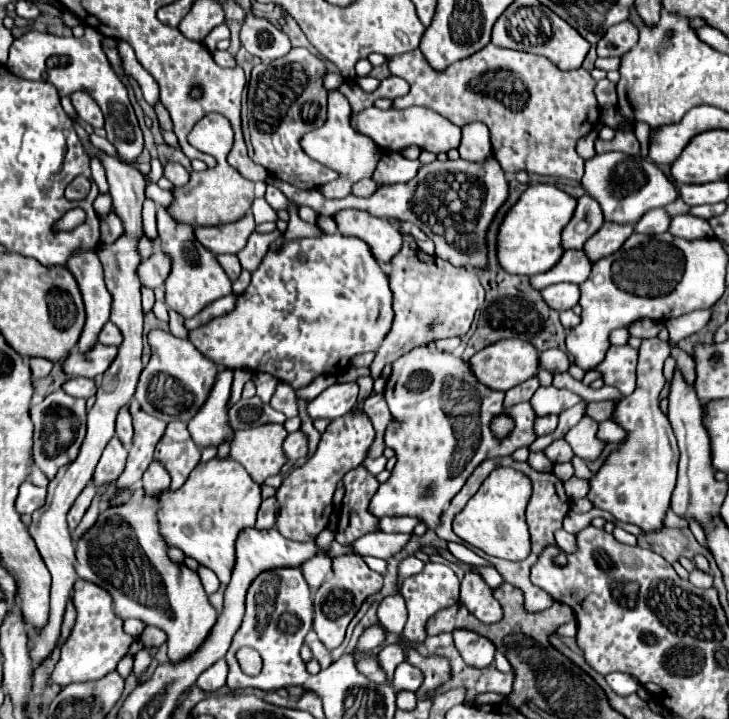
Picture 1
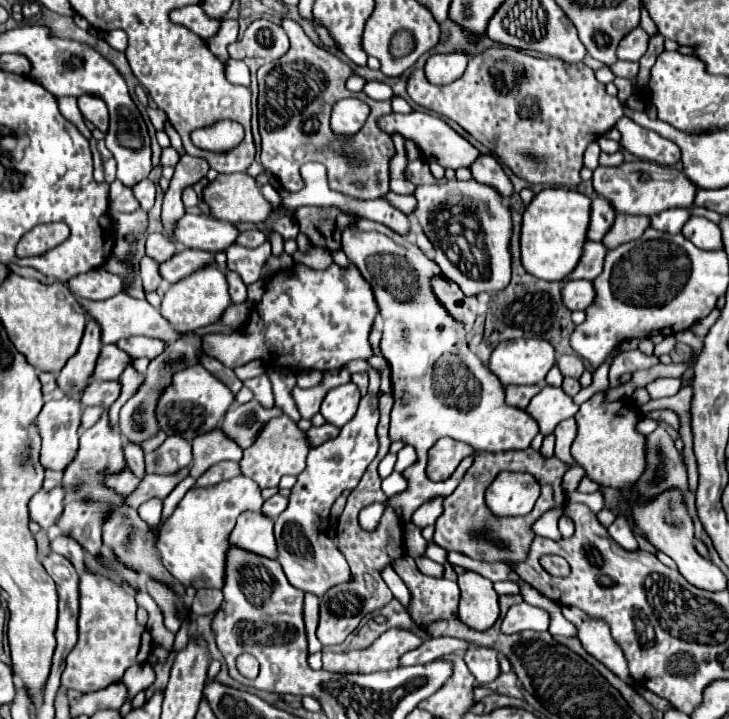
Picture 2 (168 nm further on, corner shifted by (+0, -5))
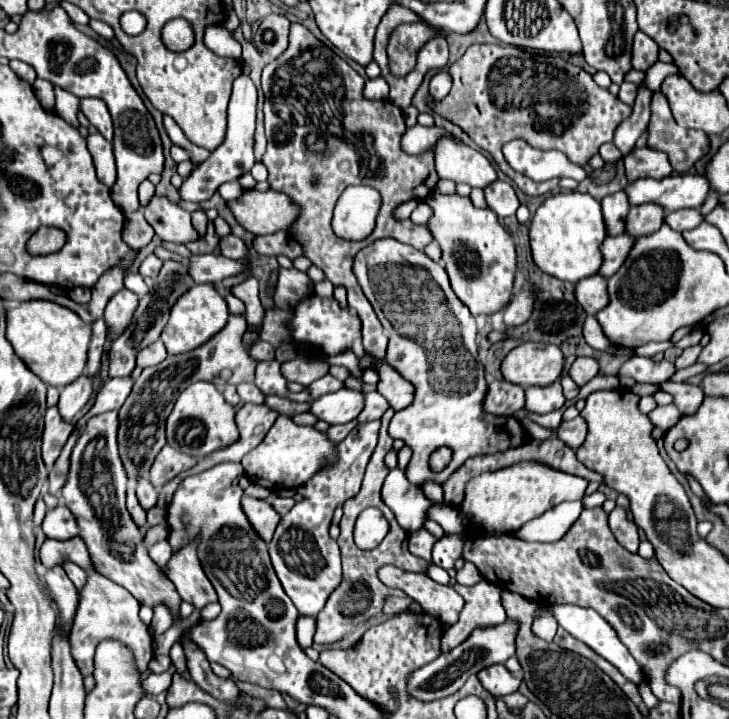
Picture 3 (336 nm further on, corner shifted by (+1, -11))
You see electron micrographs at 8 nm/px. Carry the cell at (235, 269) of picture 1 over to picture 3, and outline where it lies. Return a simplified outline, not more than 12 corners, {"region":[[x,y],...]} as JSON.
{"region":[[231,313],[203,347],[145,367],[119,409],[119,455],[147,477],[189,383],[255,383]]}

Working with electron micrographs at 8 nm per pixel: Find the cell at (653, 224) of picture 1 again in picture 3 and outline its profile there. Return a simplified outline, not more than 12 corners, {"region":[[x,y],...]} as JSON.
{"region":[[679,209],[665,215],[665,223],[679,233],[697,227],[699,209]]}

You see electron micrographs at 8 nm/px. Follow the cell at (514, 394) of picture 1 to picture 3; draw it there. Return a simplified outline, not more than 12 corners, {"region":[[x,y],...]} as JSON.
{"region":[[489,383],[485,411],[515,415],[525,405],[525,387]]}

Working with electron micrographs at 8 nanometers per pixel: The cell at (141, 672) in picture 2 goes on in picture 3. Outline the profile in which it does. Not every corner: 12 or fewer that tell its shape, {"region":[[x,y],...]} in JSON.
{"region":[[174,665],[165,673],[151,673],[141,683],[147,695],[159,695],[171,685]]}

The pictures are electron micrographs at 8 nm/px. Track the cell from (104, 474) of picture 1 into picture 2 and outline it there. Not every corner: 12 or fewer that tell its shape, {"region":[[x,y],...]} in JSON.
{"region":[[124,469],[120,477],[108,477],[108,485],[122,495],[132,495],[138,477]]}

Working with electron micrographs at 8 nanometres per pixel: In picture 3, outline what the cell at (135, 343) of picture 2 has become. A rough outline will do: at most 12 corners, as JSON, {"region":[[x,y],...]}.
{"region":[[163,341],[139,351],[137,365],[161,363],[167,357]]}

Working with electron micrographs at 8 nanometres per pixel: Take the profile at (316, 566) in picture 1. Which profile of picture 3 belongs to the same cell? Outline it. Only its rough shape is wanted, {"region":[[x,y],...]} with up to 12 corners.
{"region":[[299,615],[297,641],[303,649],[313,645],[315,617]]}

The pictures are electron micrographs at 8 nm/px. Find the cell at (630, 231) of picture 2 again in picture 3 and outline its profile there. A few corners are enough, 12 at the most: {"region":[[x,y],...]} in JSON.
{"region":[[653,203],[631,207],[625,235],[651,235],[665,211]]}

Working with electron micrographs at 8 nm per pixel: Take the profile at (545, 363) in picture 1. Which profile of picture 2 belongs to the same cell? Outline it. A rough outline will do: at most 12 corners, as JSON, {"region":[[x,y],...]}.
{"region":[[560,355],[564,377],[580,379],[584,363],[578,355]]}

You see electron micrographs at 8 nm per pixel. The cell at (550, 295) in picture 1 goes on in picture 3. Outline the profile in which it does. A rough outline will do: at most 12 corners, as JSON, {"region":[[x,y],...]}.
{"region":[[591,275],[575,285],[575,299],[595,315],[609,303],[607,279]]}

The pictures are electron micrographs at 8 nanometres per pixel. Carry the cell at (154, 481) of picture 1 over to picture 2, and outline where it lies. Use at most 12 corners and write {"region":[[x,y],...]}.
{"region":[[150,499],[138,507],[148,525],[158,525],[162,501]]}

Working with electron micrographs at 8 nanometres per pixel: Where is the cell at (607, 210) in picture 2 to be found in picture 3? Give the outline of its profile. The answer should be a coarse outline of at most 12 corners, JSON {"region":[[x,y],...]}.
{"region":[[623,191],[601,201],[607,235],[621,235],[629,211]]}

